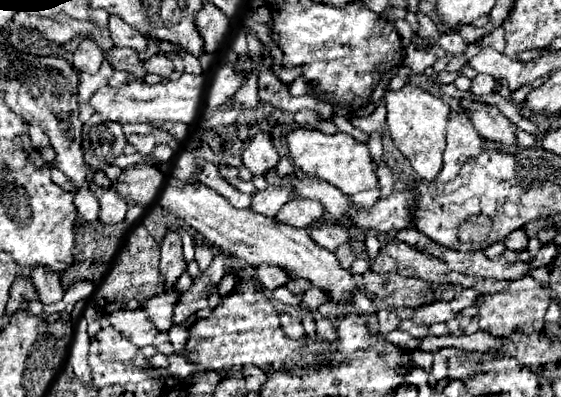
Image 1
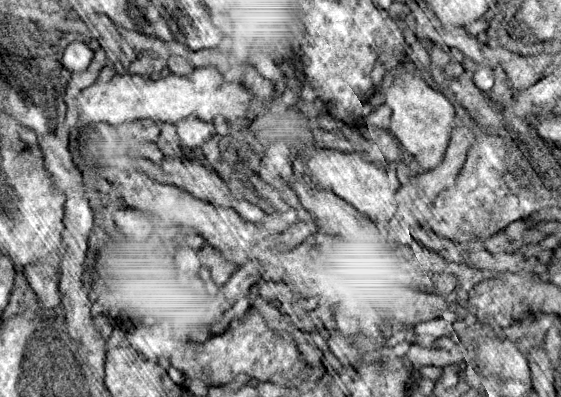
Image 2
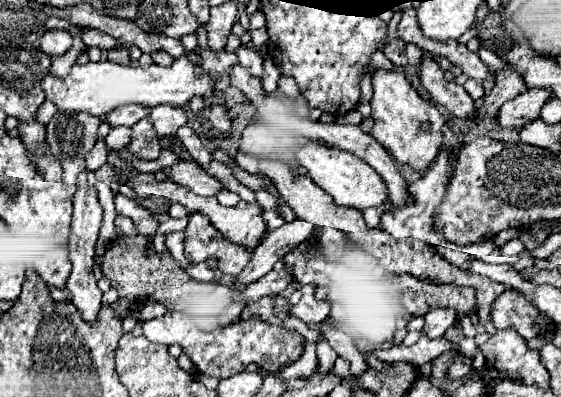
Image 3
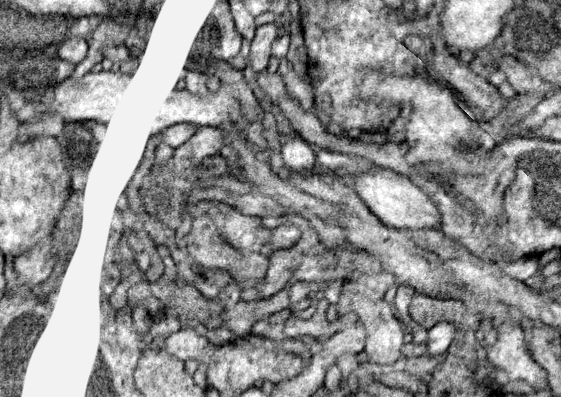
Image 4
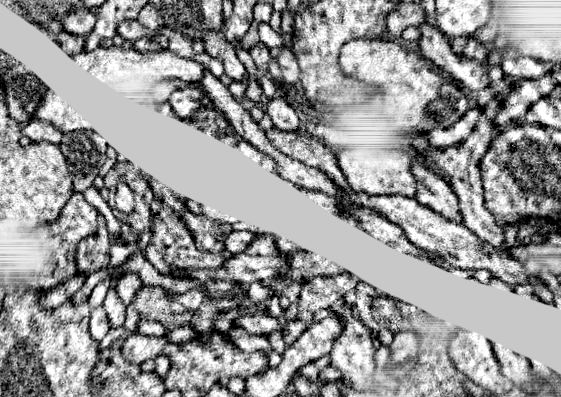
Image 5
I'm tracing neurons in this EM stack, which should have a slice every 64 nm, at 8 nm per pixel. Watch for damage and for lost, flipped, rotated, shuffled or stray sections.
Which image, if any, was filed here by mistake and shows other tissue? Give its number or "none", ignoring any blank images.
none

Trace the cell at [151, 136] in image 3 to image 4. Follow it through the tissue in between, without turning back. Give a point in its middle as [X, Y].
[174, 179]

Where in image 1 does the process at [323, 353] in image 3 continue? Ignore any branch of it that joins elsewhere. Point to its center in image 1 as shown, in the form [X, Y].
[292, 328]

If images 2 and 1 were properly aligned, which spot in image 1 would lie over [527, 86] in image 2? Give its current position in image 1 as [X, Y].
[525, 92]

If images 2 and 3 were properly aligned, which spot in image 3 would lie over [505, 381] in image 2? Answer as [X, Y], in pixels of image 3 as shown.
[527, 394]

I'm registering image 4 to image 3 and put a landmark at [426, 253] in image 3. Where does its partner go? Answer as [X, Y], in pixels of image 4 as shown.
[440, 270]

